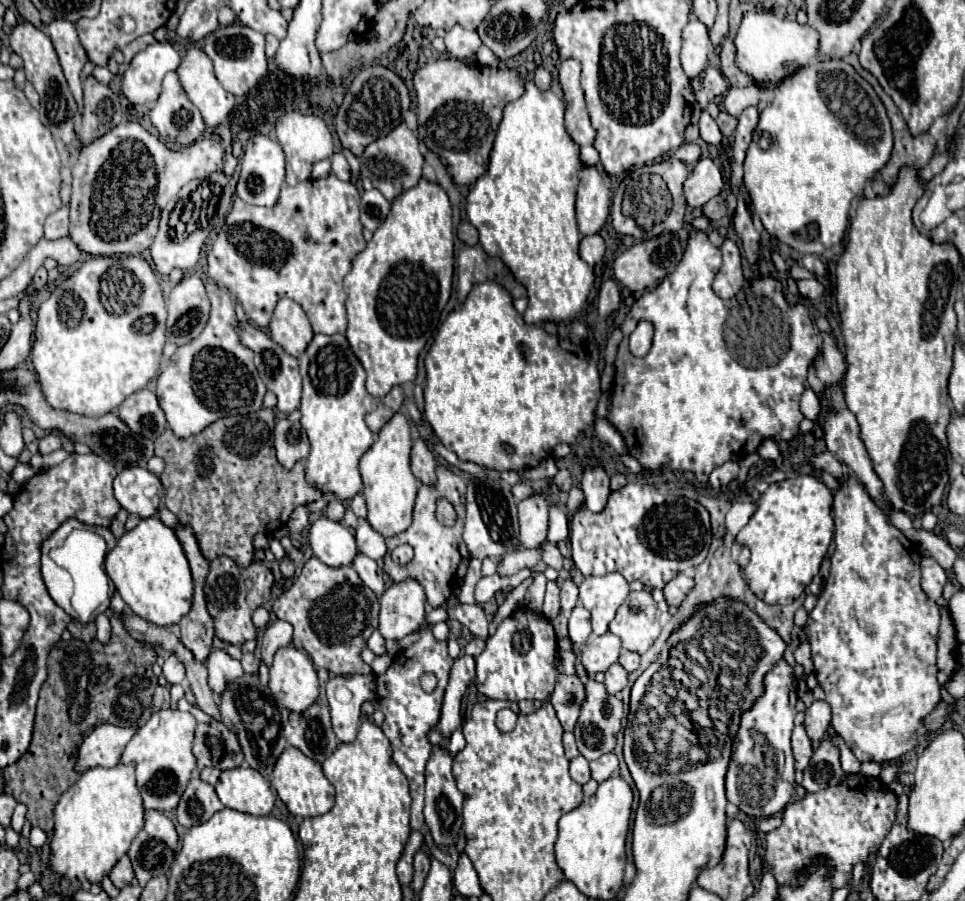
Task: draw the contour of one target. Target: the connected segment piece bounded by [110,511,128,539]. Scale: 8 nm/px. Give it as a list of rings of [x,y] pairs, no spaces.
[[[118,511],[118,515],[114,517],[114,521],[112,521],[112,525],[110,525],[110,531],[114,533],[116,539],[120,539],[120,537],[124,535],[124,523],[126,523],[126,517],[128,517],[128,515],[124,515],[124,511]]]

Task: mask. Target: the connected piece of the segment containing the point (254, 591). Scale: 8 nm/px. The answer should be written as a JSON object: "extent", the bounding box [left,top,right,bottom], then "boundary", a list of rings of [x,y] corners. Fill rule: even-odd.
{"extent":[204,557,274,645],"boundary":[[[218,557],[210,563],[210,573],[206,577],[204,593],[208,603],[208,613],[214,619],[216,635],[234,645],[242,645],[244,641],[252,641],[258,629],[252,623],[252,613],[258,605],[270,599],[270,589],[274,585],[274,575],[262,563],[250,563],[246,569],[240,569],[232,559]]]}

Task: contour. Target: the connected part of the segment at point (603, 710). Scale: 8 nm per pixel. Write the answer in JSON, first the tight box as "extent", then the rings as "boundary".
{"extent":[574,677,624,761],"boundary":[[[580,677],[584,687],[586,687],[586,699],[582,703],[582,709],[580,709],[580,717],[578,717],[578,723],[574,727],[574,735],[576,735],[576,745],[580,749],[580,753],[592,761],[592,759],[598,759],[600,755],[604,753],[610,753],[616,745],[616,733],[620,731],[620,723],[622,723],[622,715],[624,715],[624,703],[616,697],[616,695],[610,695],[606,691],[606,687],[598,681],[594,681],[592,677]]]}

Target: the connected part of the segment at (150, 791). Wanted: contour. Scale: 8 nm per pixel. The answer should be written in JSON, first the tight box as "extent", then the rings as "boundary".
{"extent":[122,709,196,811],"boundary":[[[162,709],[156,711],[150,721],[138,729],[132,741],[126,745],[122,763],[136,763],[138,787],[144,799],[146,809],[156,811],[172,811],[180,801],[192,773],[196,771],[196,757],[192,753],[196,719],[192,713],[184,713],[178,709]]]}

